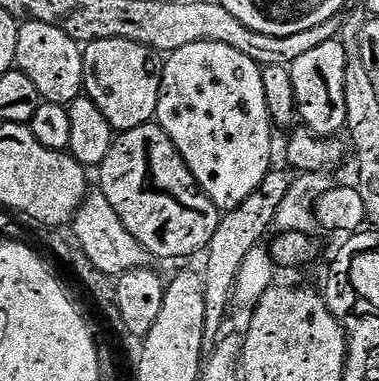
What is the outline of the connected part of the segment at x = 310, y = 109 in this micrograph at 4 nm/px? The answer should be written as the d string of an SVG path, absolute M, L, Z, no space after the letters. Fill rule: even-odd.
M340 39L323 42L323 46L303 54L303 58L296 60L289 68L289 73L291 82L295 86L300 123L314 136L336 137L337 131L341 132L348 122L347 90L344 88L347 54L344 53Z

